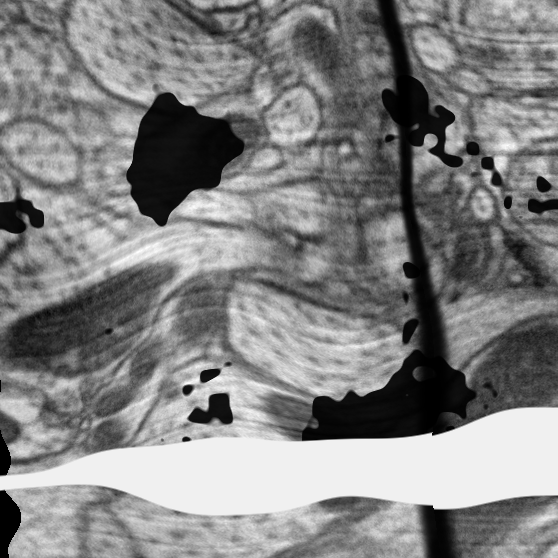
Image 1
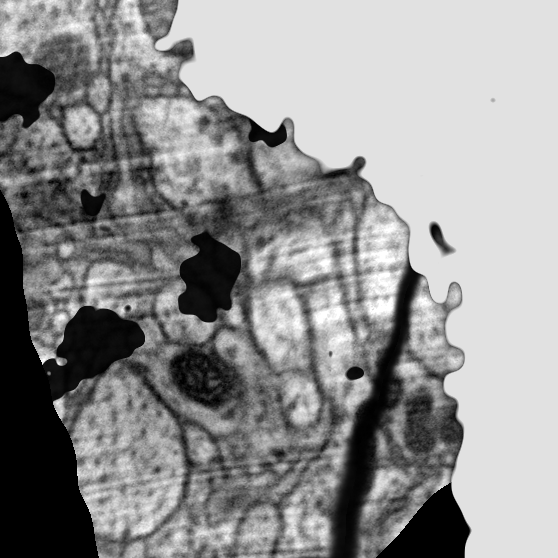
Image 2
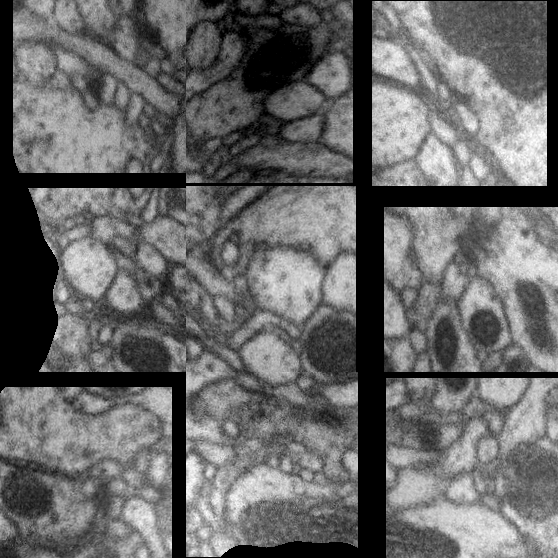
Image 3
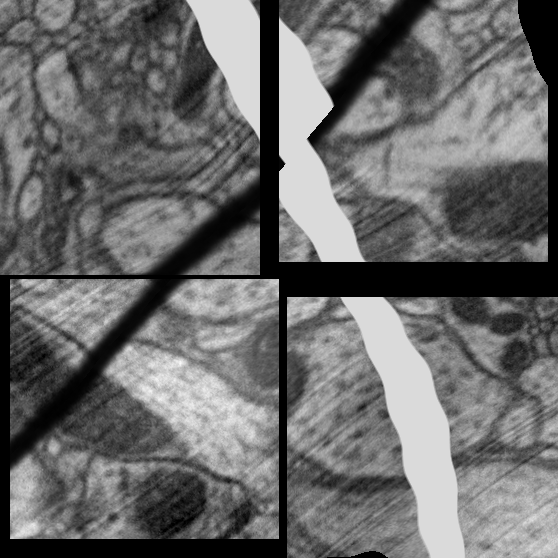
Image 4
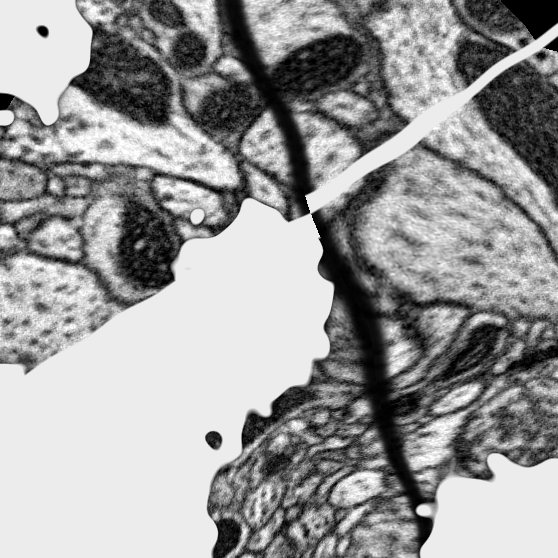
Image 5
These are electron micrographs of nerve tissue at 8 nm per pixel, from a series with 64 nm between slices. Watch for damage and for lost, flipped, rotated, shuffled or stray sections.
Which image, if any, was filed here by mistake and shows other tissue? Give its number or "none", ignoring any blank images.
3

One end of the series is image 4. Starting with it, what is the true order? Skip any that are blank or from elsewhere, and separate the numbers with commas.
4, 5, 1, 2

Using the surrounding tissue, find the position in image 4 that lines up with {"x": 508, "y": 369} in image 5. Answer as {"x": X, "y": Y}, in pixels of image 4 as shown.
{"x": 14, "y": 239}

